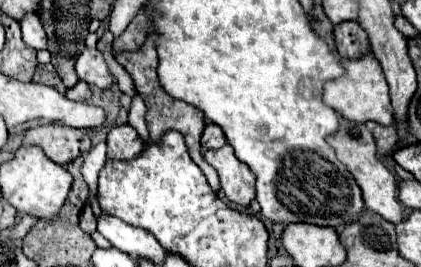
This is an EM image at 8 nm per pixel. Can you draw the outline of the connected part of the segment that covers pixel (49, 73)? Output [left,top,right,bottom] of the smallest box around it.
[34,64,66,94]

